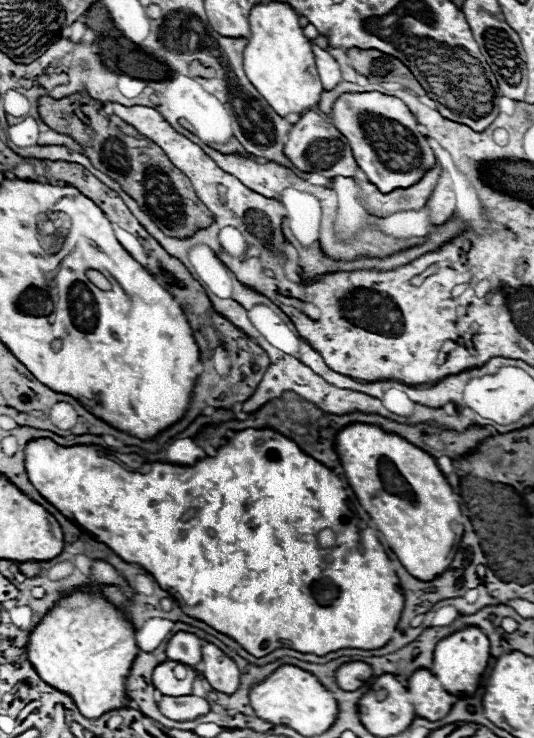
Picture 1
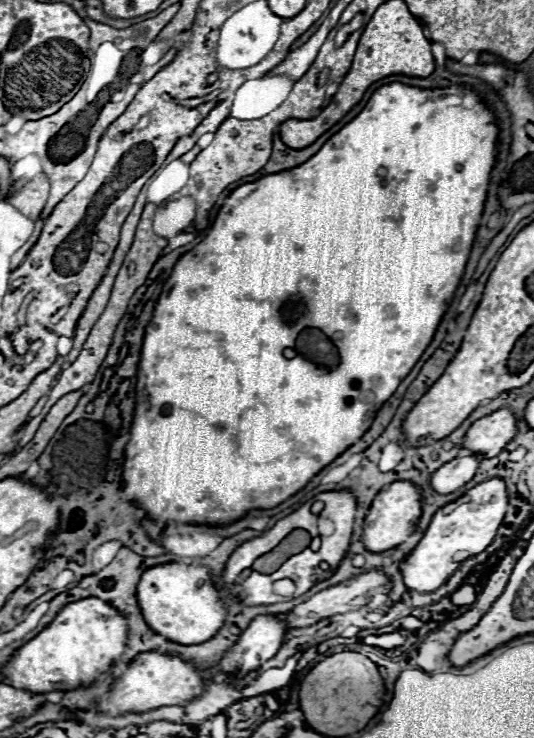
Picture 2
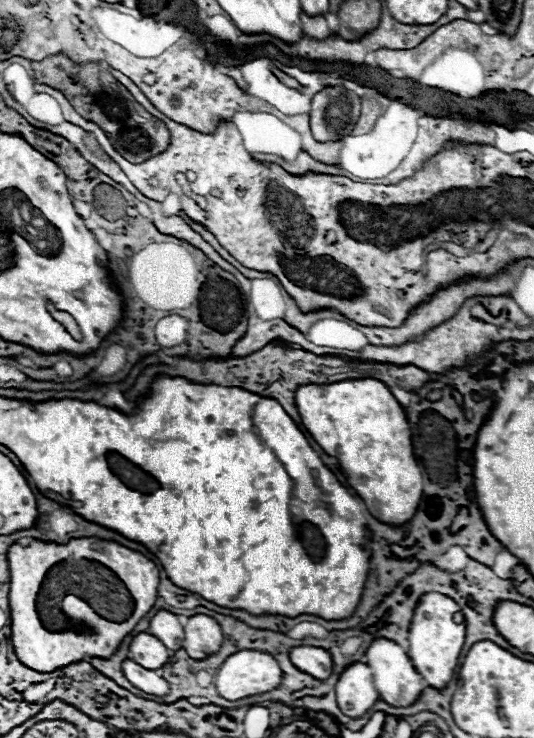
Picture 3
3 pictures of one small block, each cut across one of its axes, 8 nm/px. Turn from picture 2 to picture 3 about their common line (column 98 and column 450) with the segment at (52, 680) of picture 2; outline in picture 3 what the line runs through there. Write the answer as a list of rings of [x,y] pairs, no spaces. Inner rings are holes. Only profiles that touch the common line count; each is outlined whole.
[[[428,592],[420,598],[420,602],[416,604],[416,610],[412,614],[406,654],[412,660],[414,668],[424,676],[424,680],[436,688],[444,688],[450,682],[454,668],[458,664],[460,650],[464,646],[466,626],[454,622],[456,612],[460,612],[460,606],[452,598],[448,598],[440,592]]]

